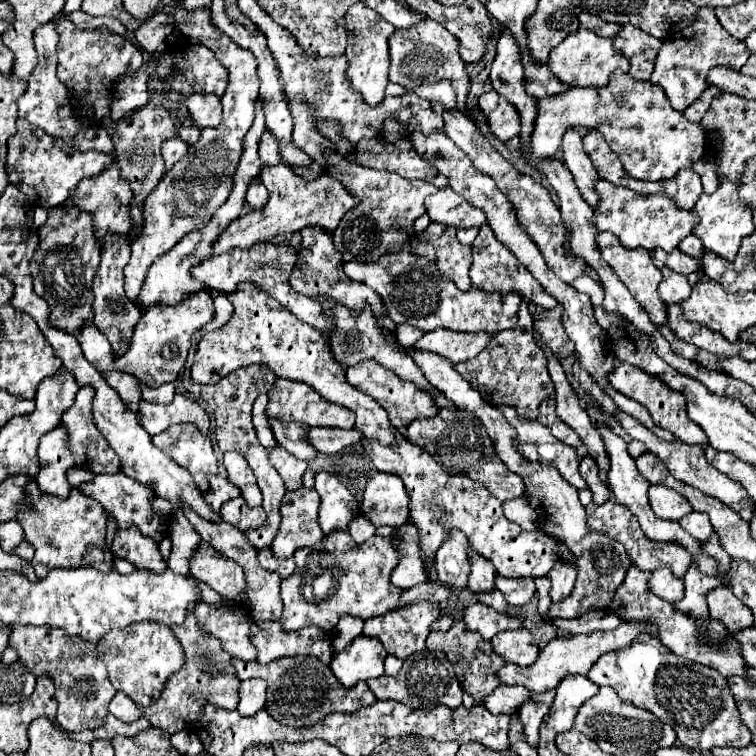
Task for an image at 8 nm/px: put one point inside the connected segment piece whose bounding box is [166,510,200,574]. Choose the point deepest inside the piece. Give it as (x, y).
(184, 538)

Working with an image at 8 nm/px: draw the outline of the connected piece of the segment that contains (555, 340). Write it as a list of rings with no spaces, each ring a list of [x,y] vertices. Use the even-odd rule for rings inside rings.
[[[560,304],[552,310],[544,310],[544,308],[536,306],[536,312],[534,312],[534,326],[538,330],[536,342],[550,346],[558,358],[566,358],[566,356],[574,354],[574,348],[572,348],[572,340],[566,336],[564,328],[562,328],[560,318],[562,318]]]

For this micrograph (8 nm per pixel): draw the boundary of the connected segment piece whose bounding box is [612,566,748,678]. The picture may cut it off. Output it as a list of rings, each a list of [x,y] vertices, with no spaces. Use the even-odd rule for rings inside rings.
[[[632,566],[626,574],[626,580],[618,586],[614,602],[612,602],[612,612],[616,612],[618,616],[622,616],[624,620],[650,620],[658,626],[658,638],[660,642],[670,648],[676,656],[682,656],[686,660],[694,660],[702,666],[710,666],[714,670],[718,670],[724,678],[732,678],[732,676],[748,676],[748,666],[742,658],[740,652],[740,644],[732,638],[732,632],[722,624],[716,622],[712,618],[706,620],[694,620],[692,616],[676,610],[672,604],[668,604],[666,600],[660,600],[658,596],[654,596],[652,592],[648,592],[648,580],[650,580],[650,572],[644,572],[636,566]]]

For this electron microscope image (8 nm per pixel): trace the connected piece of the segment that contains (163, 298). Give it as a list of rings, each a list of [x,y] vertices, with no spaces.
[[[258,98],[258,102],[256,102],[256,118],[254,118],[252,128],[244,136],[244,150],[242,150],[242,158],[238,162],[238,168],[234,172],[234,182],[232,182],[232,190],[230,190],[228,200],[214,212],[212,220],[202,230],[196,230],[196,232],[190,232],[188,236],[184,236],[180,240],[180,244],[176,244],[176,248],[172,248],[172,252],[160,256],[160,260],[156,260],[156,264],[152,264],[152,268],[148,272],[148,280],[144,282],[144,292],[140,292],[140,300],[144,300],[144,308],[148,308],[154,302],[176,304],[176,302],[182,300],[184,294],[190,294],[190,292],[196,292],[196,290],[202,288],[202,284],[190,276],[190,268],[200,264],[200,262],[204,262],[206,258],[210,258],[210,254],[212,254],[210,250],[216,244],[216,240],[220,238],[220,234],[230,226],[232,220],[236,220],[240,216],[242,206],[244,206],[244,198],[246,198],[246,188],[260,174],[258,144],[260,144],[260,138],[262,138],[264,130],[266,130],[266,126],[264,126],[264,110],[262,110],[262,100]]]

